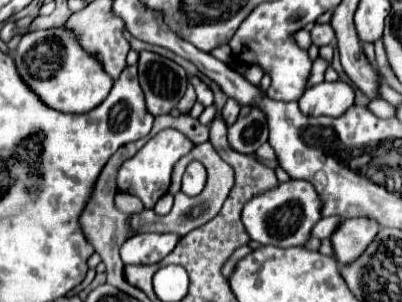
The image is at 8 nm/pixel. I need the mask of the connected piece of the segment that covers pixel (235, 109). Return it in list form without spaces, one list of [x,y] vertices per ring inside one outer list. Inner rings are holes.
[[[229,98],[227,104],[221,110],[221,116],[223,116],[223,120],[227,124],[233,124],[237,120],[237,116],[239,116],[239,110],[241,110],[241,106],[237,106],[237,102],[233,102],[233,98]]]

